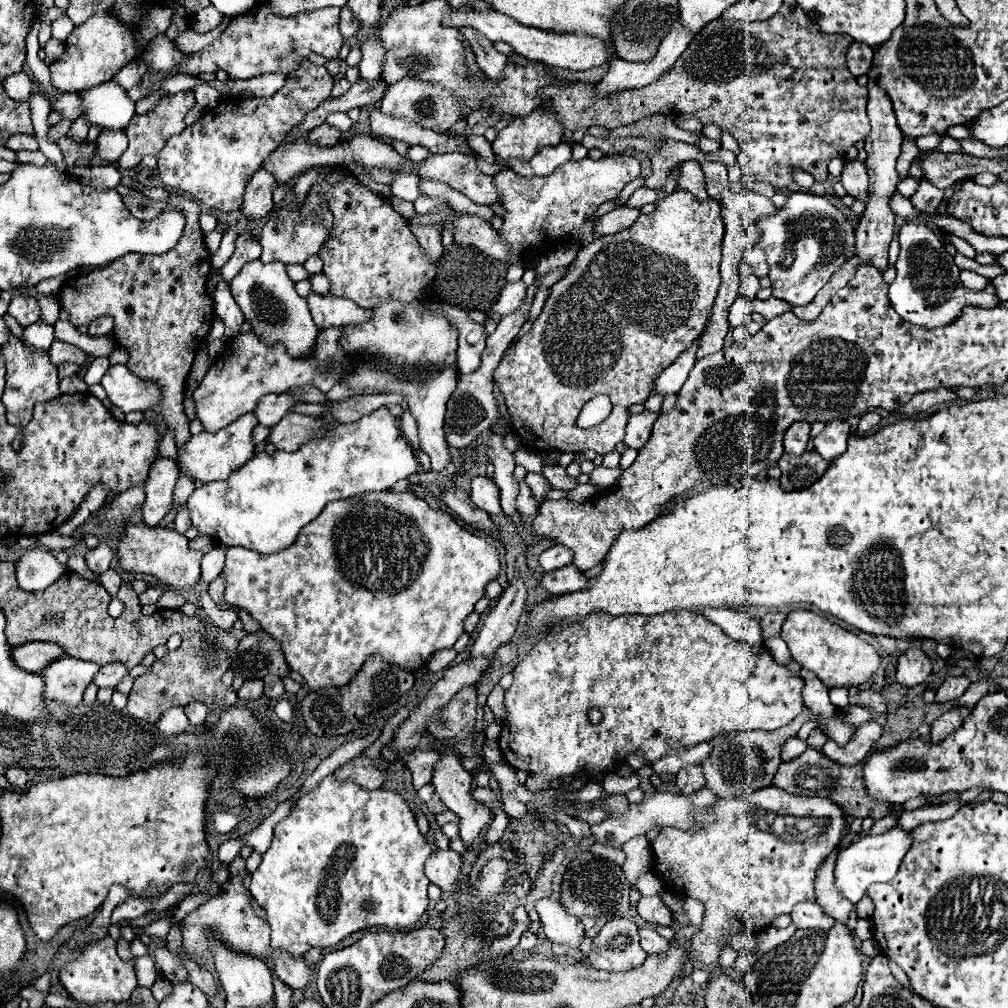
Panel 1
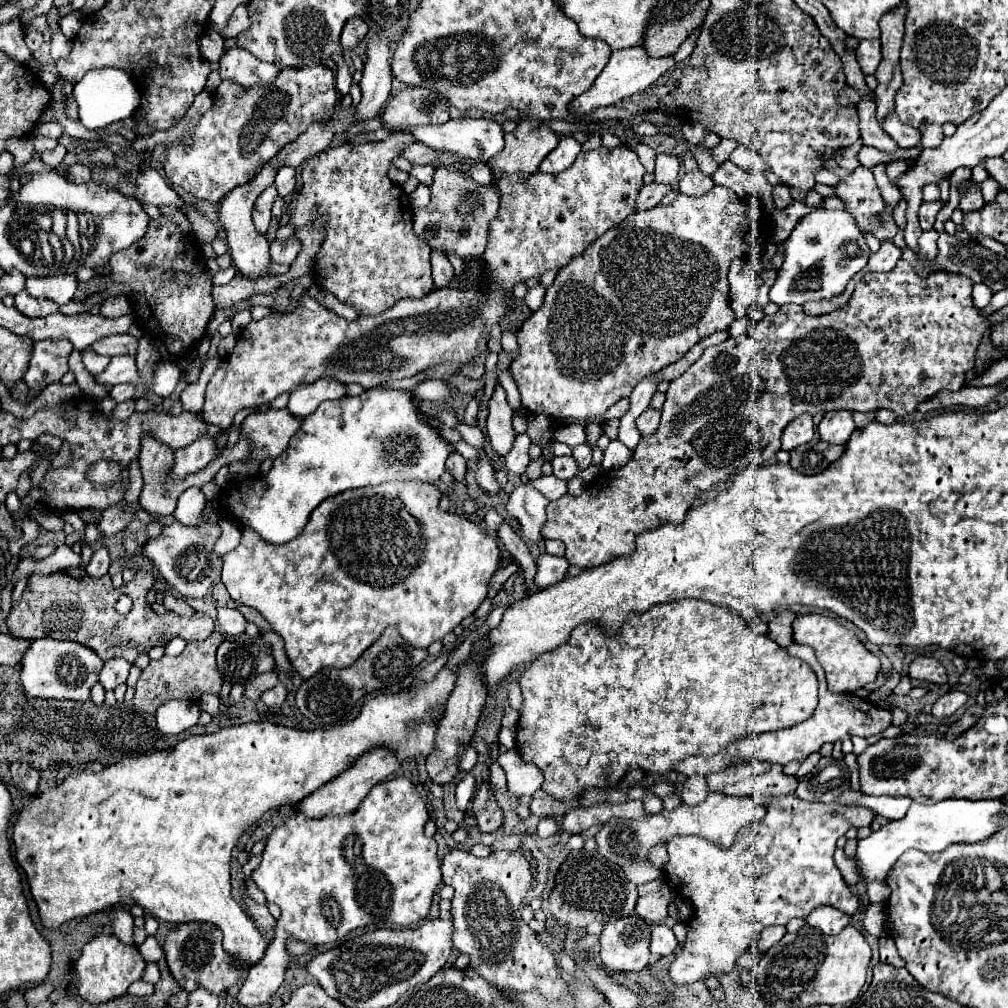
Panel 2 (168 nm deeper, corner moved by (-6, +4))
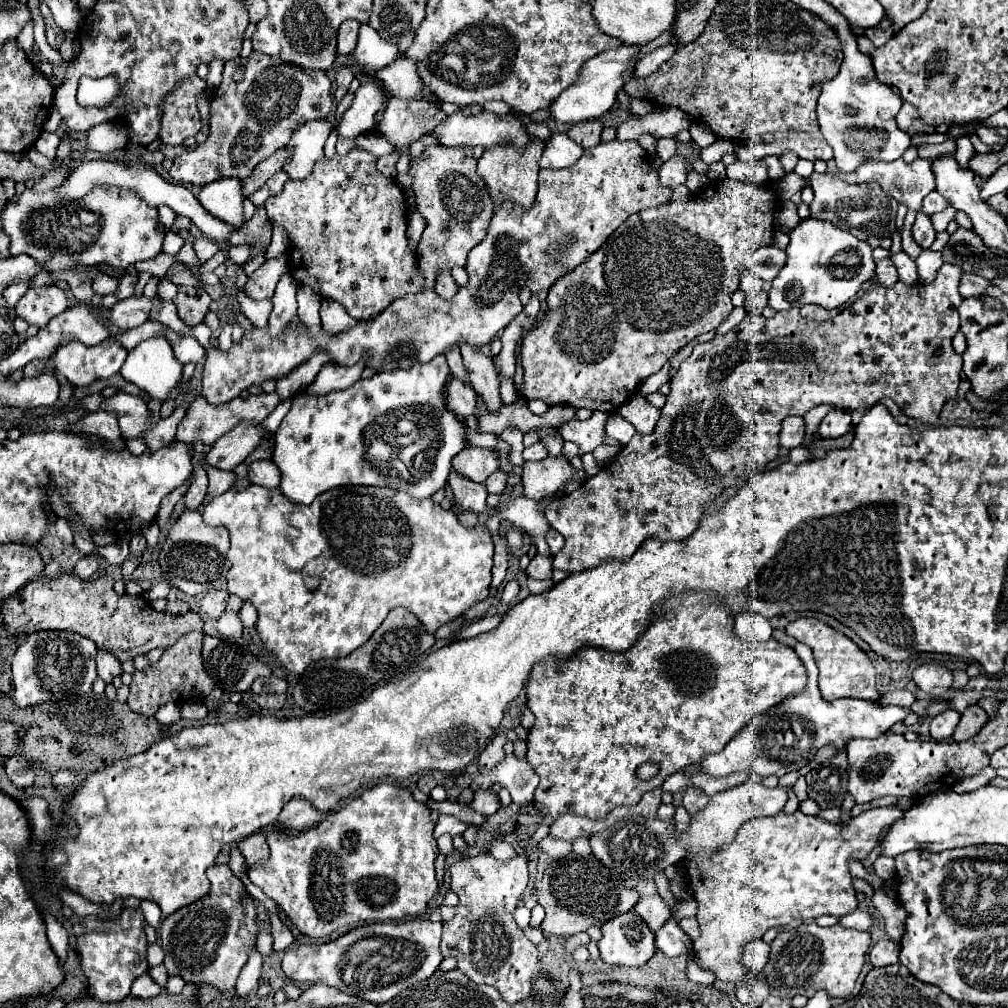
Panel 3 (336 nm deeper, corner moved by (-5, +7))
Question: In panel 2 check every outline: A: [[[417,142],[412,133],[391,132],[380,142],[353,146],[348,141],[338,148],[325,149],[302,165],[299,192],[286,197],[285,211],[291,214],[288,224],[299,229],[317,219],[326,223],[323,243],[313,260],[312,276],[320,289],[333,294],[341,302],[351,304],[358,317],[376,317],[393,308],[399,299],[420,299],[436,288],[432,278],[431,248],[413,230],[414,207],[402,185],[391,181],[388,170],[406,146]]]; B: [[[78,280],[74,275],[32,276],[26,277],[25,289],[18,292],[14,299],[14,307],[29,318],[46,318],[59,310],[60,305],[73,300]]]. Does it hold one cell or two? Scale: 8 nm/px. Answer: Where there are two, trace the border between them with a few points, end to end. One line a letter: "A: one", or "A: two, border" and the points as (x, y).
A: one
B: two, border (24, 290), (31, 295), (47, 297), (60, 304)

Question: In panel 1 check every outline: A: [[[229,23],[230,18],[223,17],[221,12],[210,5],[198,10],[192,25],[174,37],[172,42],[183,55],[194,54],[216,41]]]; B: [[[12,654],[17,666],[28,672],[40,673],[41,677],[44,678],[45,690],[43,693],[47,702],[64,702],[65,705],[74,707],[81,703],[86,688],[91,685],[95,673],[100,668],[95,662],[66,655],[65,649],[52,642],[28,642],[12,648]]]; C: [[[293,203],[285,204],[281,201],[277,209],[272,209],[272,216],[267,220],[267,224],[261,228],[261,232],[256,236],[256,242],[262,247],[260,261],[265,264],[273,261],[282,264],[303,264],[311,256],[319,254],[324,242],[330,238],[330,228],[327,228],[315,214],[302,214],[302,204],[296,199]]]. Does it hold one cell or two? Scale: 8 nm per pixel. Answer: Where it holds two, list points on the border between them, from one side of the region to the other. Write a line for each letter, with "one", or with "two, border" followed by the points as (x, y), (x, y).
A: two, border (224, 17), (213, 29), (205, 32), (197, 31), (192, 24)
B: two, border (66, 655), (49, 662), (39, 672)
C: one

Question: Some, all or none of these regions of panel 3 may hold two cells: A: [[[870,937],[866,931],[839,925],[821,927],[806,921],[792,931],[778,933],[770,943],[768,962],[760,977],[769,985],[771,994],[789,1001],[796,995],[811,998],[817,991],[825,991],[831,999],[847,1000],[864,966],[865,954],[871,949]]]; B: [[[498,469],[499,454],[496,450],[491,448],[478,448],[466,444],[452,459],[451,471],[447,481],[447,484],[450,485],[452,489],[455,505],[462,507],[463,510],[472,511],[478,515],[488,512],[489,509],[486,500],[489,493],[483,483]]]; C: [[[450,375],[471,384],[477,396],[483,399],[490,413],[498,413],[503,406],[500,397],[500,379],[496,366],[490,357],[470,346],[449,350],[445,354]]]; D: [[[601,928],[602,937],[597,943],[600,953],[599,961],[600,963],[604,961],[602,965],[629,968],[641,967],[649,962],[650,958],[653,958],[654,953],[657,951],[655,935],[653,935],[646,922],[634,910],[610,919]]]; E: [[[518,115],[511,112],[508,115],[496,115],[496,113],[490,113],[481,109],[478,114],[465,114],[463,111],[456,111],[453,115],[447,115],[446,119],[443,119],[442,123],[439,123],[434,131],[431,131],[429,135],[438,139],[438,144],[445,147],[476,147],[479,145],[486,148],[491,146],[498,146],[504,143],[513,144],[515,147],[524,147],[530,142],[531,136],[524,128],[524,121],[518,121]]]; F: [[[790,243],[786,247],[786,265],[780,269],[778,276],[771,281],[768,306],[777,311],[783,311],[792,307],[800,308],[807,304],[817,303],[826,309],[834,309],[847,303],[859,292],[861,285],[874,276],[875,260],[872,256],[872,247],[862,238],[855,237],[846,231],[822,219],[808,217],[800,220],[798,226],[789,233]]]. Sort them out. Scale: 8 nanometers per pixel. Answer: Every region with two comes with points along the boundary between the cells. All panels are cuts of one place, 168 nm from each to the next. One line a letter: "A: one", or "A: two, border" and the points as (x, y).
A: one
B: two, border (451, 468), (467, 478), (482, 484)
C: two, border (460, 349), (462, 364), (470, 383)
D: one
E: one
F: one

